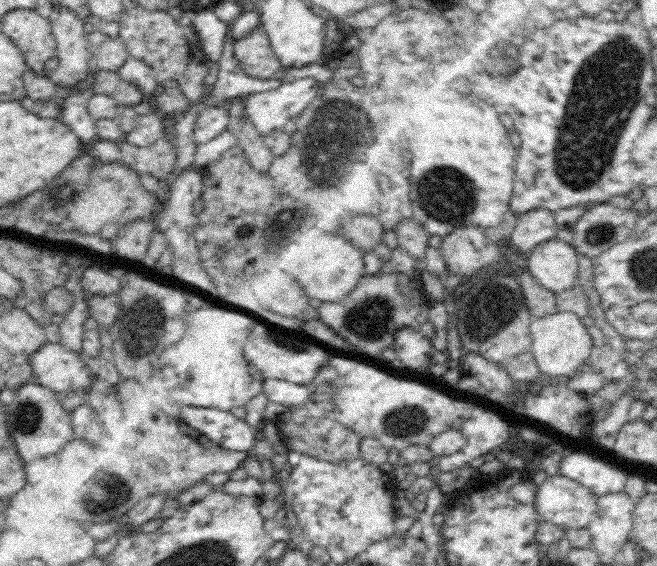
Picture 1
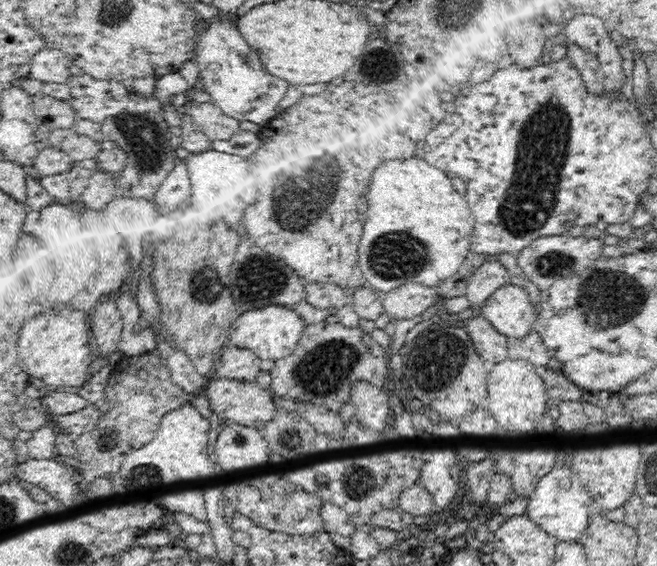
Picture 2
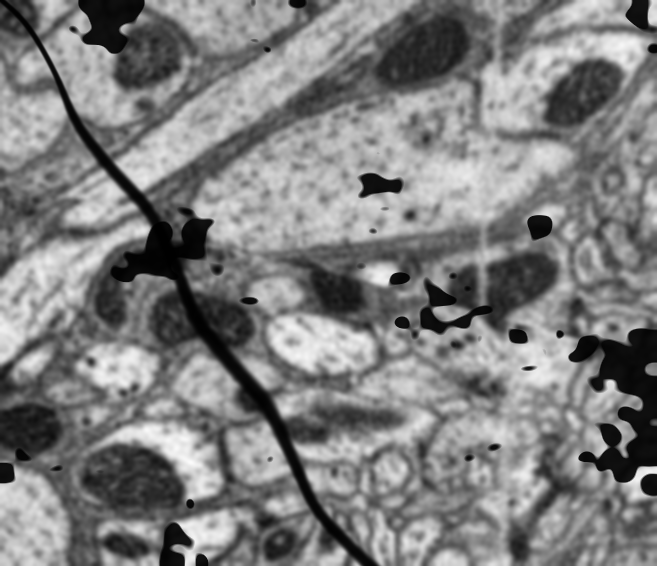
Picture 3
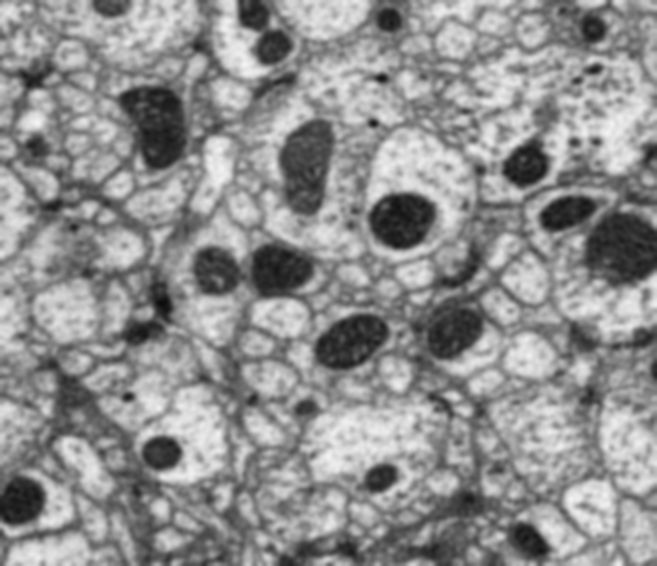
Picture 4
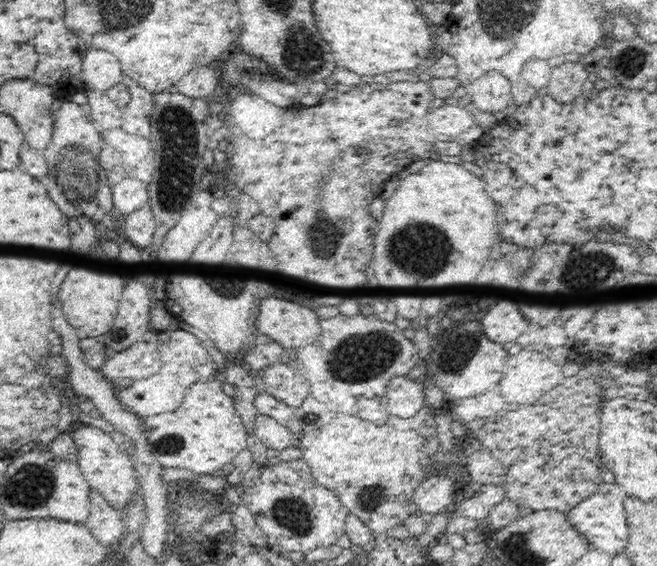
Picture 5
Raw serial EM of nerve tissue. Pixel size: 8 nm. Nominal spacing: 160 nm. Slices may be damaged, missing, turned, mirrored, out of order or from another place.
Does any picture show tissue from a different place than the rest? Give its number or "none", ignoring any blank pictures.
3

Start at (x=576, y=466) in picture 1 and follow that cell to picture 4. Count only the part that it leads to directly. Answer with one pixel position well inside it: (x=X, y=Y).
(x=592, y=505)

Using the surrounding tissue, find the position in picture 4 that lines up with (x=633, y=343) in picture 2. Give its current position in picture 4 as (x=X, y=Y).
(x=650, y=293)

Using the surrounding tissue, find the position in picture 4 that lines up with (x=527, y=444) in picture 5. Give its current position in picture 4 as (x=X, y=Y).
(x=527, y=432)

